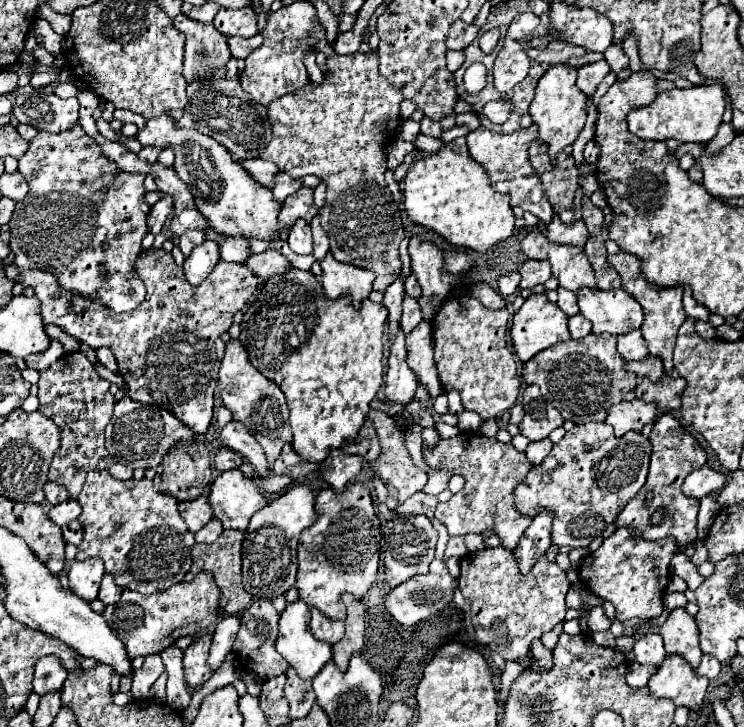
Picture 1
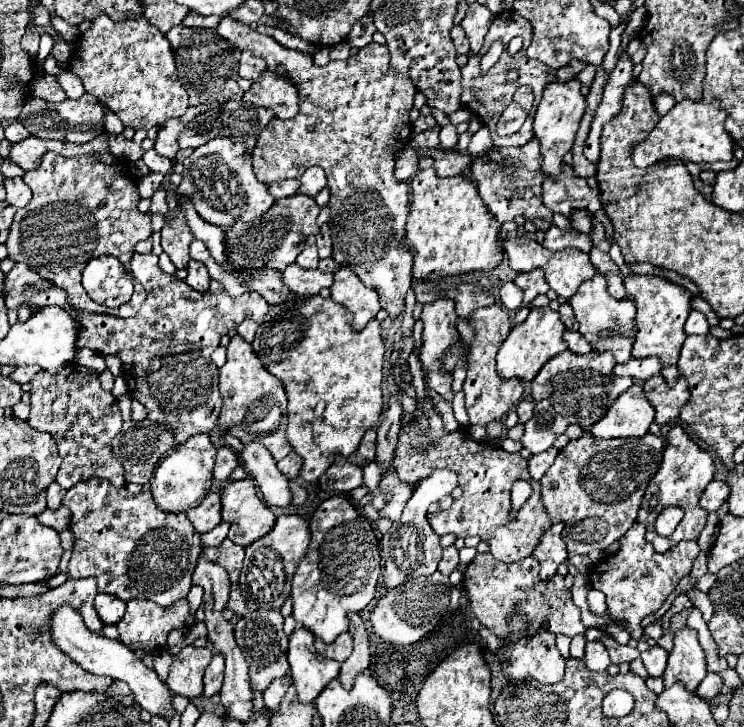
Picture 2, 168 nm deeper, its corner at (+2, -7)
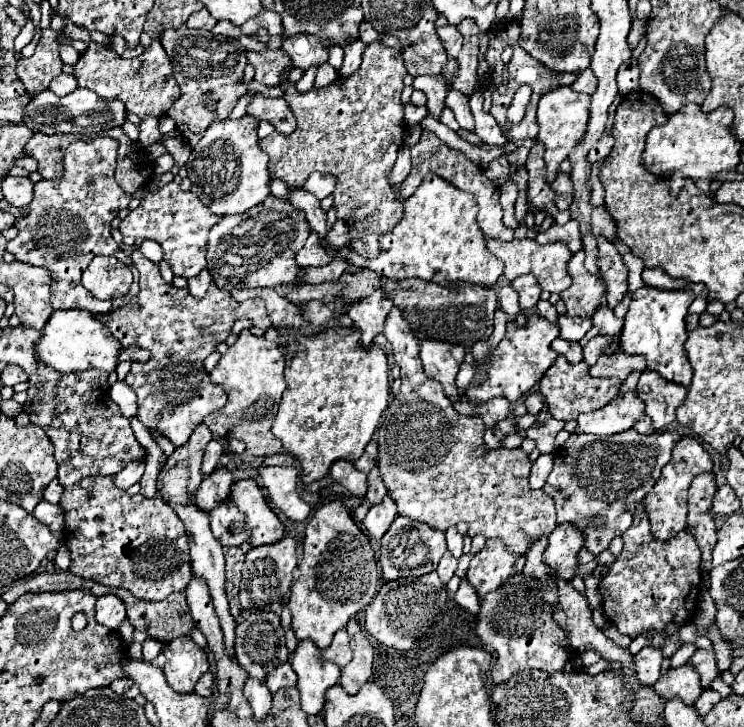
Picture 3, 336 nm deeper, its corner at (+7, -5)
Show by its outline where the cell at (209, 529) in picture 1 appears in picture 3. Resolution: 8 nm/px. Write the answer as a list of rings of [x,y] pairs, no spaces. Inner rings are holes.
[[[225,499],[221,505],[217,505],[211,513],[211,531],[221,541],[221,545],[233,545],[247,549],[251,531],[247,529],[245,515],[239,511],[235,503]]]

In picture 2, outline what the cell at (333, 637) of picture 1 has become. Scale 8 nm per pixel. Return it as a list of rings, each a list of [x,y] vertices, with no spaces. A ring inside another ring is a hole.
[[[340,633],[338,639],[330,645],[326,645],[320,637],[316,637],[314,645],[324,657],[330,657],[330,659],[336,659],[336,661],[346,659],[346,655],[350,655],[350,651],[352,651],[352,639],[350,639],[348,633]]]

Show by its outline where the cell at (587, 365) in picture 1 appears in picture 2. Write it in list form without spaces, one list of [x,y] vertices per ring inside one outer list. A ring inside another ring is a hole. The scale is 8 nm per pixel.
[[[562,351],[546,367],[538,371],[538,375],[530,383],[530,393],[534,401],[548,399],[554,405],[554,411],[568,419],[568,423],[576,423],[582,429],[588,429],[594,425],[602,415],[608,411],[610,403],[626,391],[632,381],[624,381],[622,377],[616,377],[612,371],[616,367],[616,359],[610,351],[590,351],[586,355],[574,355],[572,351]]]

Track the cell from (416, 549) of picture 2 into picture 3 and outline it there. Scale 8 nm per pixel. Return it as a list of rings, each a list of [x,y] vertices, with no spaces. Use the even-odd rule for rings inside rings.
[[[397,517],[379,545],[381,545],[379,563],[385,581],[393,581],[401,577],[421,577],[425,573],[431,573],[437,569],[439,559],[447,551],[445,535],[441,531],[435,531],[429,525],[421,525],[417,521],[409,521],[407,517]]]

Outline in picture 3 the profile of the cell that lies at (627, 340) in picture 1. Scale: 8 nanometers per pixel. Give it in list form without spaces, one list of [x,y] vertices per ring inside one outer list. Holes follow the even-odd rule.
[[[601,335],[593,337],[593,339],[583,347],[583,361],[585,361],[587,365],[595,365],[595,361],[603,355],[601,349],[603,349],[607,343],[609,343],[609,337],[601,337]]]

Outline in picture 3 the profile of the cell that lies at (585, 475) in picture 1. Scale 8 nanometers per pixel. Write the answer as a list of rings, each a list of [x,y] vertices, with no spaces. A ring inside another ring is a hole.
[[[633,429],[609,437],[573,433],[567,443],[557,449],[555,465],[543,487],[555,501],[557,523],[571,523],[585,533],[585,547],[593,555],[605,551],[615,537],[631,527],[637,503],[653,489],[661,469],[671,459],[671,449],[681,437],[681,433],[673,431],[639,435]]]

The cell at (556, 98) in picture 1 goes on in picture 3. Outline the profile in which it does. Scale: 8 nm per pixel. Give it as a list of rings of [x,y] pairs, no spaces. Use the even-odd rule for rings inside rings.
[[[561,87],[553,89],[553,93],[545,93],[539,101],[537,109],[537,119],[539,119],[539,137],[541,143],[545,145],[545,163],[547,163],[547,181],[553,183],[559,165],[563,159],[569,157],[573,147],[581,143],[587,125],[589,125],[589,95],[585,93],[575,93],[571,87]]]

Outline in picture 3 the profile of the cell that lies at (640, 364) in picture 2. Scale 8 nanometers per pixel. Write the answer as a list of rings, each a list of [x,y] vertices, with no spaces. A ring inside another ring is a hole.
[[[617,353],[617,357],[601,355],[599,361],[589,367],[591,377],[619,377],[625,379],[631,371],[645,371],[645,359],[641,355]]]

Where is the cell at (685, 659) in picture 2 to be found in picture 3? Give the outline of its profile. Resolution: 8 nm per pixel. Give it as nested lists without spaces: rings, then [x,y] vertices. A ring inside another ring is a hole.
[[[689,665],[669,669],[653,685],[653,689],[659,697],[663,697],[667,701],[673,697],[679,697],[685,705],[695,705],[695,701],[699,699],[701,691],[703,691],[701,683],[697,681],[697,673],[693,673],[693,669],[689,669]]]

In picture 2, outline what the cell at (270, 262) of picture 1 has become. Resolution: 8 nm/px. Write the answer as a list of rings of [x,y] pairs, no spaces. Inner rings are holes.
[[[296,263],[280,271],[282,283],[300,297],[318,295],[322,287],[330,287],[332,273],[322,273],[320,269],[302,269]]]

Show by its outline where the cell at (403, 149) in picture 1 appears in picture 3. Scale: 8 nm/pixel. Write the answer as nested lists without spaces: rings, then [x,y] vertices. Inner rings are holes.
[[[403,145],[401,147],[401,153],[393,165],[393,171],[389,171],[389,181],[393,183],[393,187],[401,185],[401,181],[405,181],[405,177],[409,175],[409,169],[411,169],[411,157],[409,157],[409,147]]]

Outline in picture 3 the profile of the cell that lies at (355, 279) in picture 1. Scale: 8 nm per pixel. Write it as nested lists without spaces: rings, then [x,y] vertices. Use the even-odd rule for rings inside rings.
[[[381,289],[373,291],[373,295],[365,297],[365,301],[359,301],[351,307],[347,307],[347,315],[353,319],[355,327],[361,331],[361,343],[365,347],[373,345],[373,339],[383,333],[385,319],[391,311],[391,301],[381,293]]]

